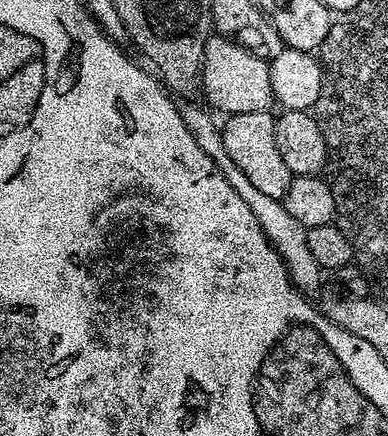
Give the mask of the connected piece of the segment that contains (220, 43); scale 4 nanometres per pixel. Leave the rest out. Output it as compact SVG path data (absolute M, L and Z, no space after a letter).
M211 34L204 46L200 92L206 95L205 103L211 109L219 108L222 114L265 112L275 103L269 63L244 50L235 40L217 34Z

